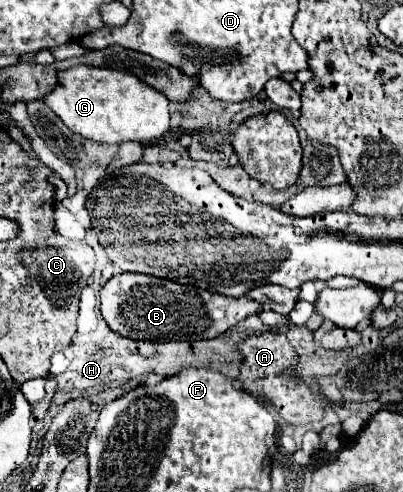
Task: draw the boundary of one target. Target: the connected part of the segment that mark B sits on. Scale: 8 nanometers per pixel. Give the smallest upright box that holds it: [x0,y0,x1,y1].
[100,274,262,342]

